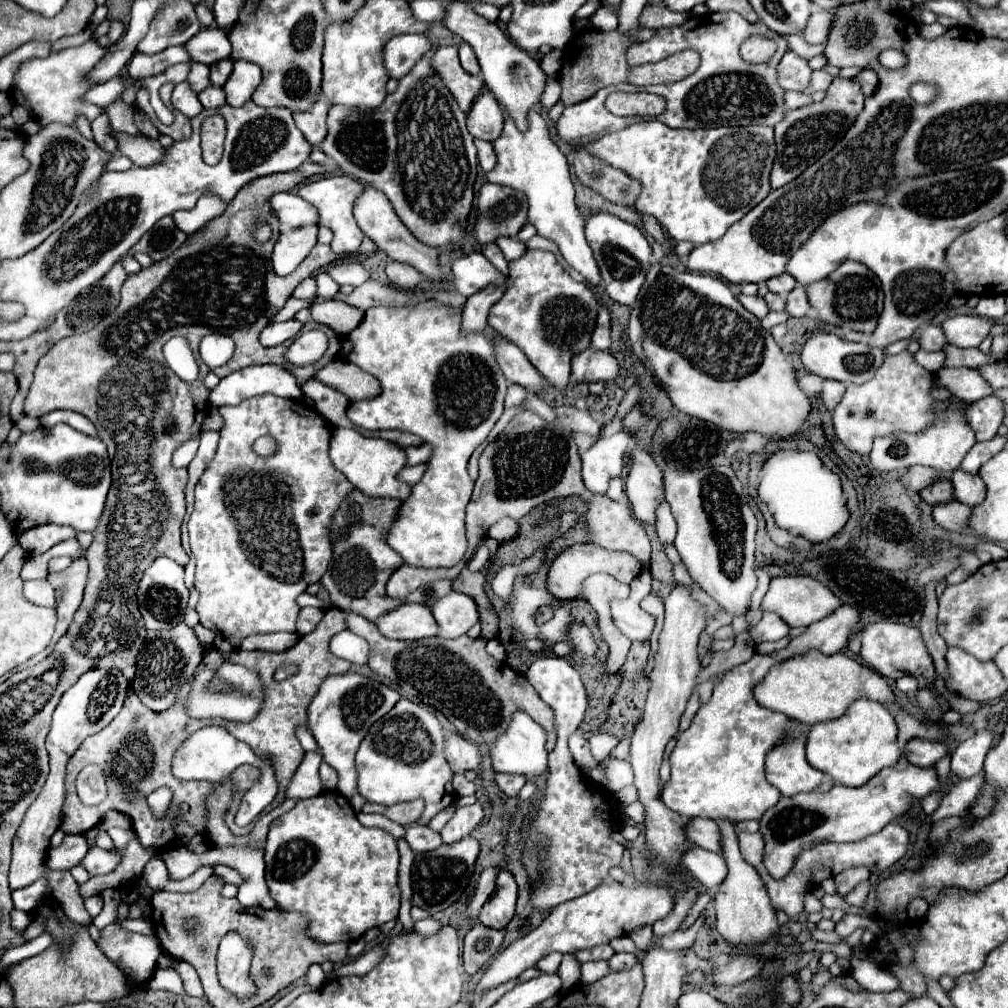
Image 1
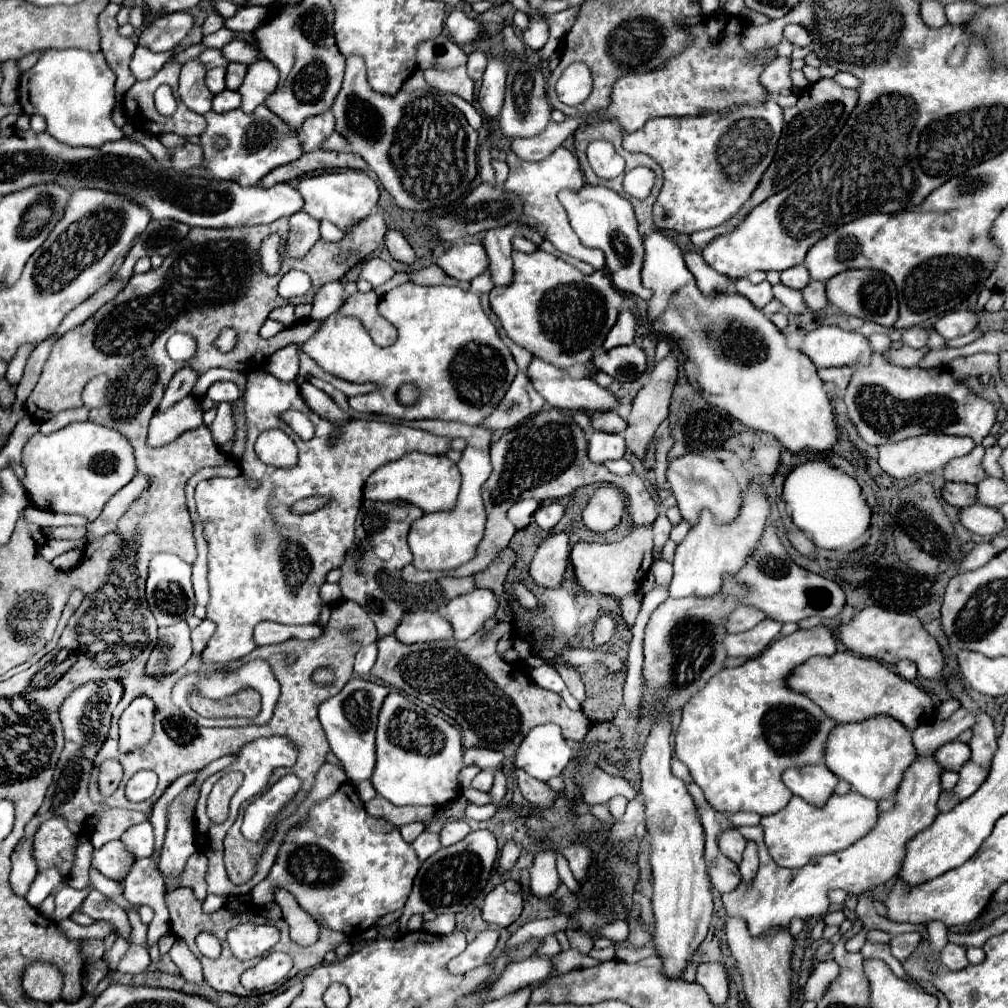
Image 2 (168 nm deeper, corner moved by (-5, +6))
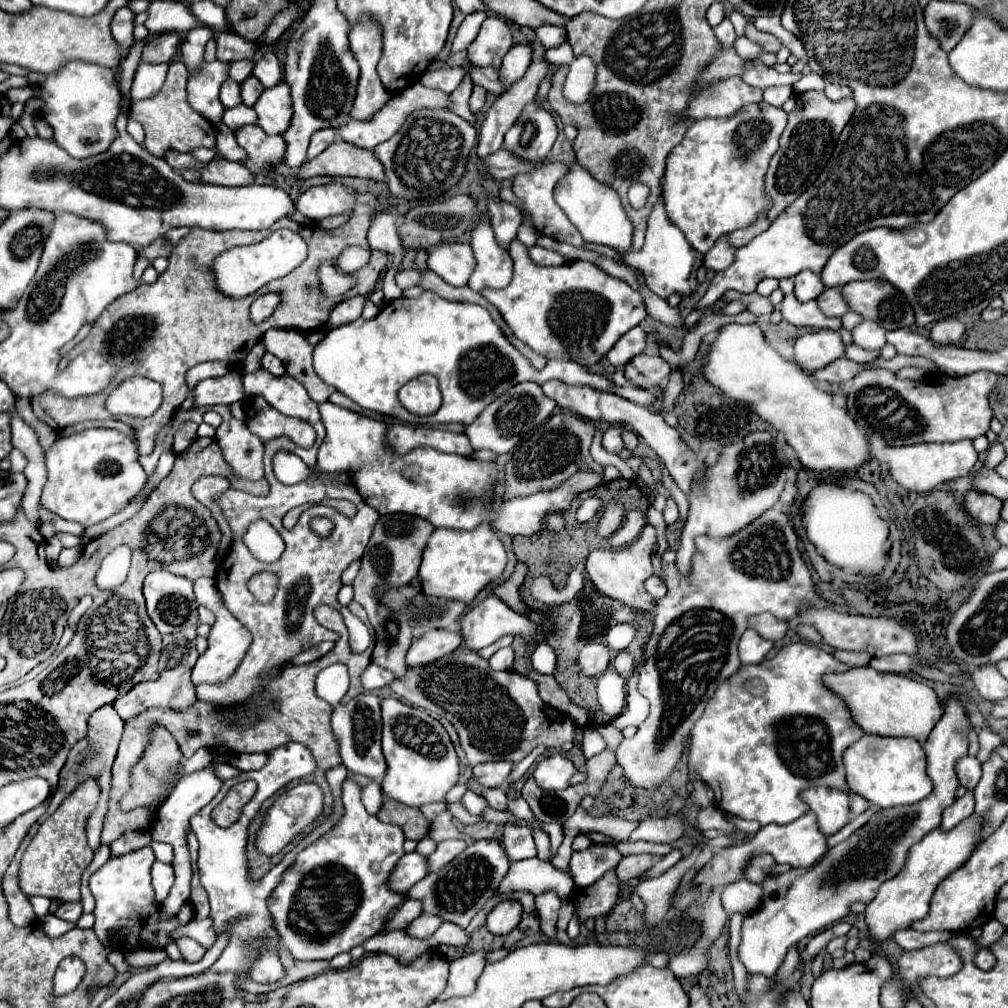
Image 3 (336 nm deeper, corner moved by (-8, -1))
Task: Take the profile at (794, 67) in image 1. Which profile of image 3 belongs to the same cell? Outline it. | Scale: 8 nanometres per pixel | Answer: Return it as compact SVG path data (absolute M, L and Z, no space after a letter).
M772 86L764 88L764 100L776 108L782 108L782 104L792 96L792 86Z

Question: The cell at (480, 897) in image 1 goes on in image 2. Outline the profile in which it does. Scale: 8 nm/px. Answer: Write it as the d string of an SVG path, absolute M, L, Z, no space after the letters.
M509 839L509 841L507 841L505 845L503 845L501 853L499 853L499 861L497 861L497 871L499 871L499 873L505 873L505 871L509 871L509 869L511 869L513 865L515 865L515 861L519 859L521 851L523 851L521 843L517 843L515 839Z

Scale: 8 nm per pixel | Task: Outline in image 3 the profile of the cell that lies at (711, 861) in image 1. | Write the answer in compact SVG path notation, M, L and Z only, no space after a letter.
M740 878L736 882L730 882L722 890L722 906L728 914L750 914L756 910L758 902L762 898L760 884L748 882L746 878Z

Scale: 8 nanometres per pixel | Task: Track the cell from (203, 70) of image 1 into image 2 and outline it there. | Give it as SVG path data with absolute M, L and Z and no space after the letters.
M215 67L215 69L209 69L207 71L207 87L213 95L217 95L219 91L225 89L225 69L223 67Z

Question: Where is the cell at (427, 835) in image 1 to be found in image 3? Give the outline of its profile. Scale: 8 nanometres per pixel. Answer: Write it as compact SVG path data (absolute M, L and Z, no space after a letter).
M410 852L398 862L390 878L390 888L396 892L408 892L426 874L428 874L428 858L418 852Z

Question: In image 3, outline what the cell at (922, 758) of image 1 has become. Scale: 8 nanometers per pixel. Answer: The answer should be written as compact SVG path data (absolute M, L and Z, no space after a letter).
M962 756L958 762L956 762L956 774L958 774L958 780L964 788L974 788L978 784L978 778L982 776L982 770L980 770L980 762L974 758L974 756Z

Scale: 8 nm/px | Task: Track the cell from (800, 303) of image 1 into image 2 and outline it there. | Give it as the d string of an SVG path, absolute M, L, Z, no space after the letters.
M811 281L805 289L803 289L803 299L807 303L809 309L813 311L821 311L829 305L827 295L825 295L825 283L821 281Z

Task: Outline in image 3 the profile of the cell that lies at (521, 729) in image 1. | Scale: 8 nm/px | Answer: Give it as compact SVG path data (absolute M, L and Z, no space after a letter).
M552 754L536 764L534 770L534 780L538 786L546 792L552 790L563 790L568 786L568 778L574 774L574 764L562 756L562 754Z

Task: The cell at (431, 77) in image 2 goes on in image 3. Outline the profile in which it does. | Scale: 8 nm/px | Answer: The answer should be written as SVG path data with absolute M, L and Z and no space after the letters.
M450 68L450 70L426 72L420 78L420 84L424 84L426 88L436 88L436 90L442 90L442 92L450 94L460 86L462 80L464 80L464 70L462 68Z

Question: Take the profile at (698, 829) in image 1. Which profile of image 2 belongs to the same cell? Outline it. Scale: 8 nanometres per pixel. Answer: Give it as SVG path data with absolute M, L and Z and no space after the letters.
M729 829L729 831L723 831L721 837L719 837L719 849L725 857L729 857L731 861L735 861L737 865L741 863L741 855L745 851L745 845L747 841L743 839L743 835L739 835L737 829Z

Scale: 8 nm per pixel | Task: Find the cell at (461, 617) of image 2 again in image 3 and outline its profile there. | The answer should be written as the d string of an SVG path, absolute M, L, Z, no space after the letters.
M488 596L460 618L460 634L466 648L480 650L506 634L524 634L528 642L538 642L546 636L546 630L534 626L526 616L506 608L500 598Z

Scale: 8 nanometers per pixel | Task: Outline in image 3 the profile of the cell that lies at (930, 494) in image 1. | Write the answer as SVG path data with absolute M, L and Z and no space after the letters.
M968 490L964 494L964 508L966 512L982 522L982 524L994 524L1000 520L1000 508L1002 508L1002 500L990 496L990 494L982 494L976 490Z

